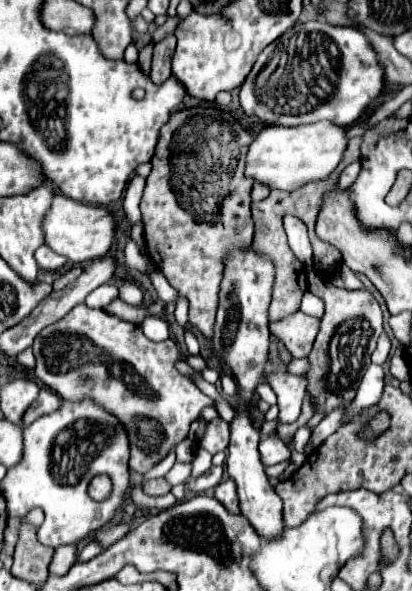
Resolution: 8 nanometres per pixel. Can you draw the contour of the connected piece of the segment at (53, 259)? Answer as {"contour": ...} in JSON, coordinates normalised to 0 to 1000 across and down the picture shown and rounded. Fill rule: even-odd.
{"contour":[[[97,416],[83,433],[92,450],[107,457],[141,457],[165,443],[165,437],[150,437],[150,430],[131,430],[131,423],[121,423],[117,416]]]}

